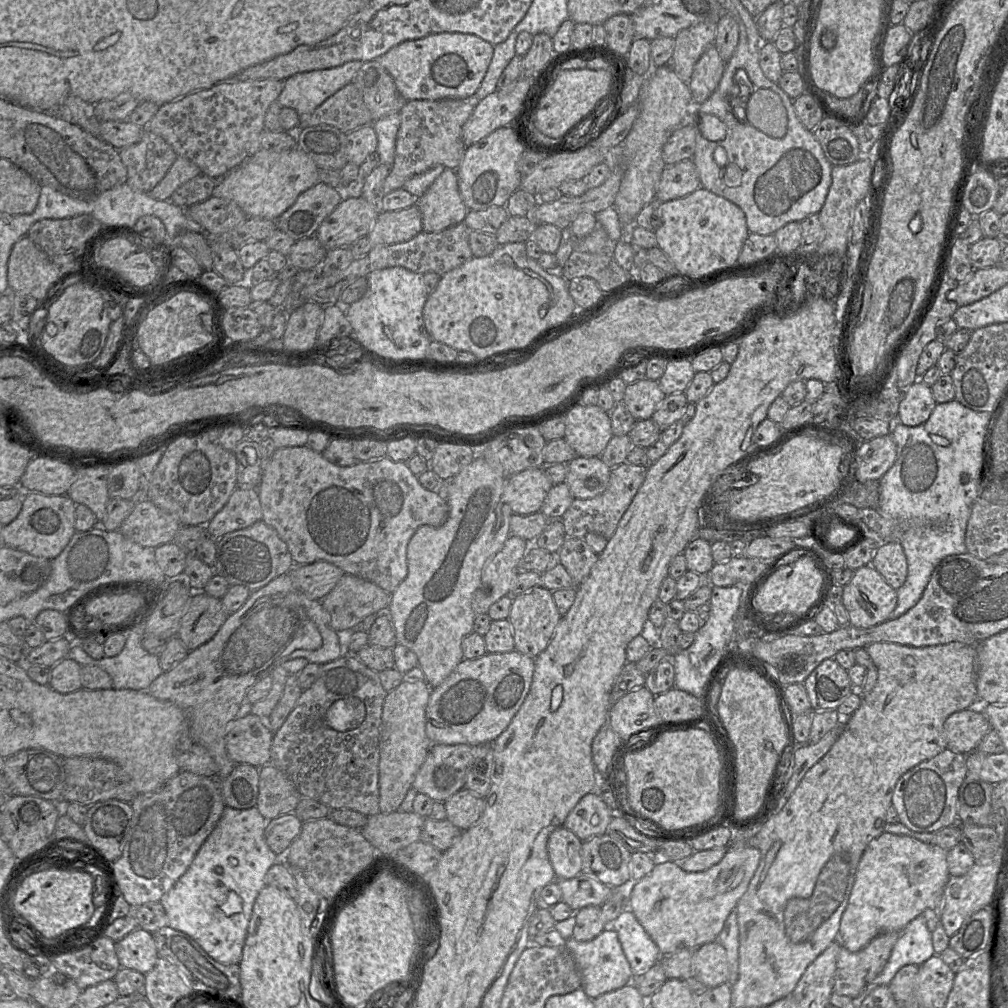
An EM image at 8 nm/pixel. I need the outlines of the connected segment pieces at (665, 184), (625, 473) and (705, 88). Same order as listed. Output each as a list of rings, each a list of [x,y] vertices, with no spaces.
[[[692,159],[682,160],[666,165],[660,177],[656,199],[667,202],[683,198],[700,187],[701,181],[694,162]]]
[[[621,463],[611,468],[608,488],[601,495],[590,499],[574,498],[570,507],[561,517],[566,536],[584,538],[587,533],[596,533],[606,539],[611,538],[623,514],[644,482],[647,469],[642,465]]]
[[[714,44],[701,55],[687,82],[695,106],[704,103],[716,90],[722,78],[725,63]]]

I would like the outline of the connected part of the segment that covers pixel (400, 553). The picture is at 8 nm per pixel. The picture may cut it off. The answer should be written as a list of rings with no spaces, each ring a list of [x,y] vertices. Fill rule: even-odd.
[[[306,445],[276,448],[271,457],[263,463],[263,471],[257,492],[262,510],[262,521],[272,527],[285,542],[294,564],[327,561],[339,567],[345,573],[359,576],[378,585],[390,594],[395,591],[408,574],[407,547],[417,529],[423,525],[441,527],[449,516],[447,501],[437,492],[425,489],[418,481],[417,476],[411,472],[407,462],[393,461],[389,457],[384,456],[364,462],[357,462],[351,466],[337,466],[325,459],[321,453],[312,450]]]

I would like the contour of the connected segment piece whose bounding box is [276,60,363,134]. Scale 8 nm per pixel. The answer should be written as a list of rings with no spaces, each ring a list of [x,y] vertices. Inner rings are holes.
[[[353,60],[332,68],[296,73],[284,80],[283,88],[276,101],[281,107],[294,109],[300,119],[298,129],[290,133],[296,134],[303,127],[310,127],[307,126],[307,121],[313,111],[327,98],[349,84],[362,65],[362,61]]]

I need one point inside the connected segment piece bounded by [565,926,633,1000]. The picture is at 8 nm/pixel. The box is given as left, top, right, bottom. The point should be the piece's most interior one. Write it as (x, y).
(601, 962)

